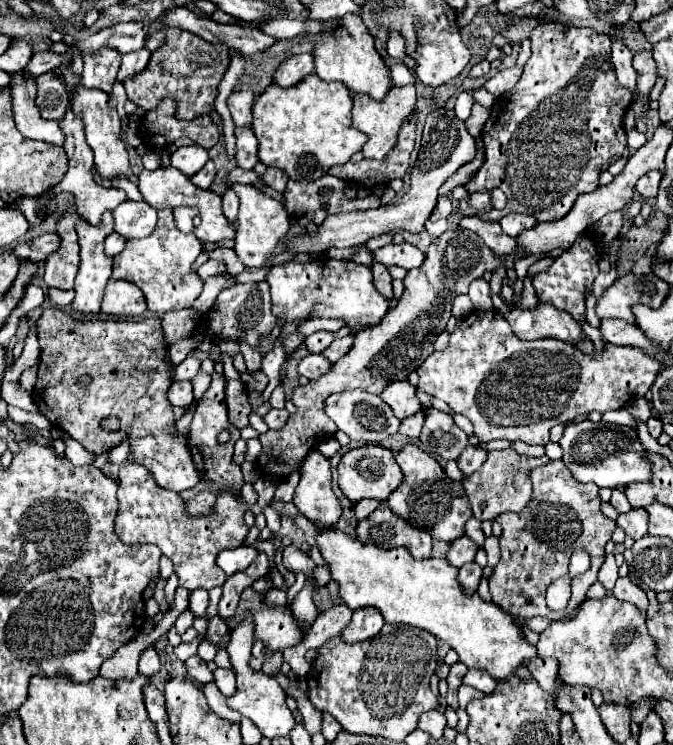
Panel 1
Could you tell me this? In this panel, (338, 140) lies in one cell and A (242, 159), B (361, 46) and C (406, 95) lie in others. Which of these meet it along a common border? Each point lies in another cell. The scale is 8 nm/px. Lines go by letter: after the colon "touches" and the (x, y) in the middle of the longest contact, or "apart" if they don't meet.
A: touches (257, 142)
B: touches (333, 81)
C: touches (354, 124)

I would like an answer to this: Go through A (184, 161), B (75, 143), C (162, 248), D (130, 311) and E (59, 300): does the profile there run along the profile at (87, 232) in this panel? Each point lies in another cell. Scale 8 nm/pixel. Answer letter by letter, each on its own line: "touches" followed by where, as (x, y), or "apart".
A: apart
B: touches (97, 221)
C: touches (111, 266)
D: touches (103, 293)
E: touches (74, 296)

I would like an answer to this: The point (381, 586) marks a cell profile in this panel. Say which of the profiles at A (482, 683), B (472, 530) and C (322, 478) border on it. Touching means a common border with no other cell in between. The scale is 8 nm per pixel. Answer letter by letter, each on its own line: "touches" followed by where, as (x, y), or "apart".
A: touches (486, 671)
B: apart
C: touches (325, 527)

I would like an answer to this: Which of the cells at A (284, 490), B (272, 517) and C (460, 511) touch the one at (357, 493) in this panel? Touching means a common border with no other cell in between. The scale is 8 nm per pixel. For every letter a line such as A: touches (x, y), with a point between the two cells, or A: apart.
A: apart
B: apart
C: touches (400, 471)

